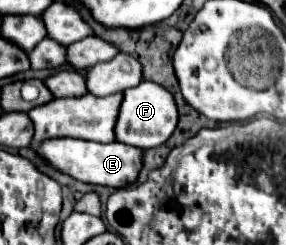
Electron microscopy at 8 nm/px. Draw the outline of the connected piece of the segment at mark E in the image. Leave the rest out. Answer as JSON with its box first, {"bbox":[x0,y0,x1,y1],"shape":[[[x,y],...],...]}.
{"bbox":[38,138,144,188],"shape":[[[54,138],[40,144],[38,154],[46,158],[54,168],[58,168],[64,174],[70,174],[80,182],[124,188],[138,180],[138,174],[142,170],[144,150],[140,150],[138,146],[124,146],[122,142],[100,144],[100,142],[88,142],[88,140],[76,140],[76,138]]]}

